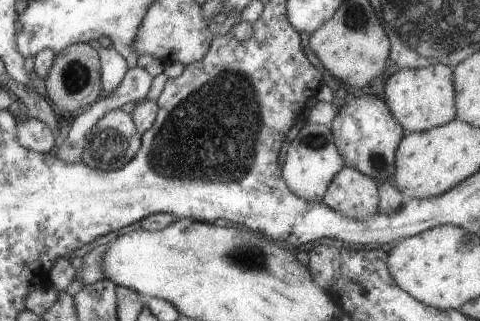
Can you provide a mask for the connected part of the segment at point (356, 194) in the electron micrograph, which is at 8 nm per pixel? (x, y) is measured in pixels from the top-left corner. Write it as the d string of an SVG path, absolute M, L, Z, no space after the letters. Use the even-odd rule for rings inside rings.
M344 165L331 180L322 200L349 219L367 219L379 212L377 182Z

